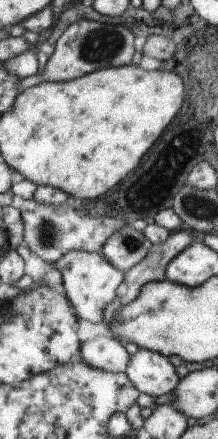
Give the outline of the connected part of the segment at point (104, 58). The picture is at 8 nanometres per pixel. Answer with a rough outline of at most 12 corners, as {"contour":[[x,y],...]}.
{"contour":[[87,19],[56,40],[41,75],[41,81],[68,81],[129,65],[133,32]]}

